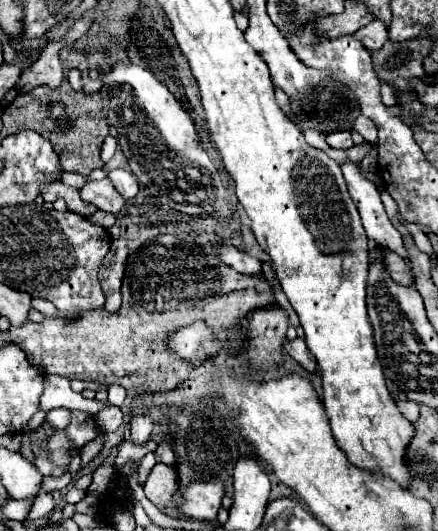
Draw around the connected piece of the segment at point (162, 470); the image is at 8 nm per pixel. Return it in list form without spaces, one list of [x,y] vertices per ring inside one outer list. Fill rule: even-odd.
[[[156,463],[152,473],[148,475],[146,483],[144,483],[144,493],[146,497],[162,511],[166,513],[166,509],[170,507],[174,495],[178,491],[178,473],[174,467]]]

